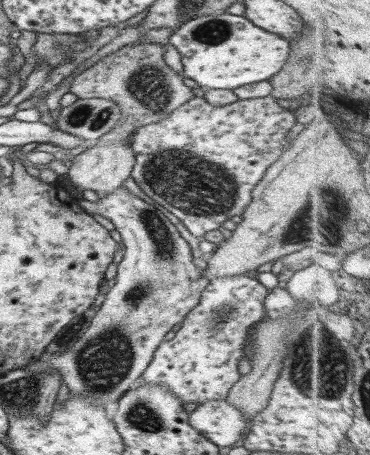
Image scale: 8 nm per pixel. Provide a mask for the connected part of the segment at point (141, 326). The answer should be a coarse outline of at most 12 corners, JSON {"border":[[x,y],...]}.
{"border":[[123,185],[90,215],[123,256],[87,331],[38,360],[104,408],[137,382],[208,280]]}

